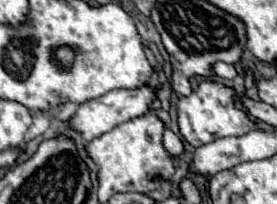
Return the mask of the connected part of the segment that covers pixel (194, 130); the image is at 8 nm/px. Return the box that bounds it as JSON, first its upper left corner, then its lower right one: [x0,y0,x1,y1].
[177,79,259,148]

